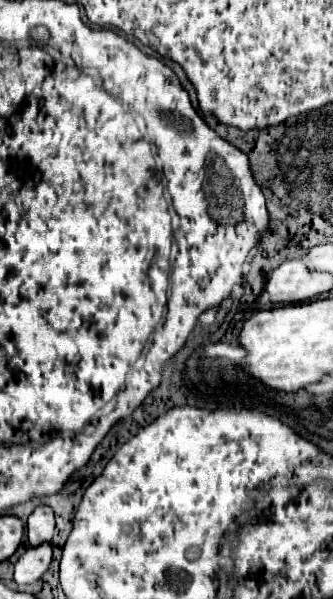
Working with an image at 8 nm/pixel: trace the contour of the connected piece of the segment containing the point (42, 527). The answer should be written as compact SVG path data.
M38 506L28 518L28 540L30 546L38 546L50 542L54 536L54 512L50 506Z

